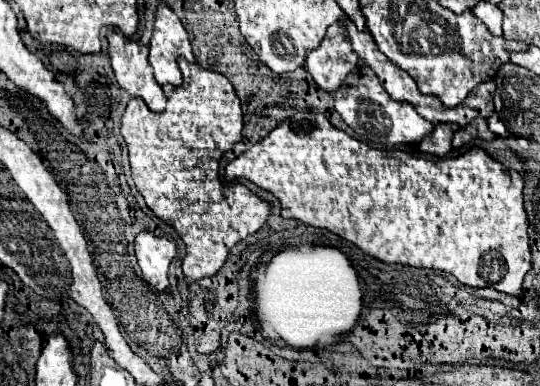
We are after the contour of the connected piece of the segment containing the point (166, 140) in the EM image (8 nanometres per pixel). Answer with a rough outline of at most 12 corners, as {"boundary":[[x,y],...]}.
{"boundary":[[178,64],[156,114],[132,98],[120,132],[146,206],[214,276],[270,204],[220,182],[242,140],[230,80]]}

